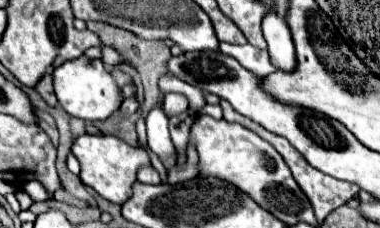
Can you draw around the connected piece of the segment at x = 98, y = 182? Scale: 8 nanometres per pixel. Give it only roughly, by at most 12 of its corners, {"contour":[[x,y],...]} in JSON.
{"contour":[[79,135],[81,181],[119,205],[131,197],[141,147],[115,135]]}

